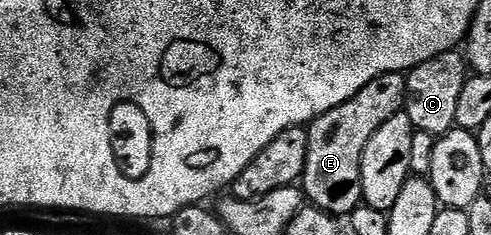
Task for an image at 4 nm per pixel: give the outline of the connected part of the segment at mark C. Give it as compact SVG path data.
M454 49L439 57L431 57L431 61L423 61L423 65L414 67L405 75L403 114L411 117L411 125L416 130L440 137L457 127L459 97L463 97L463 85L467 78L467 59L459 52Z

